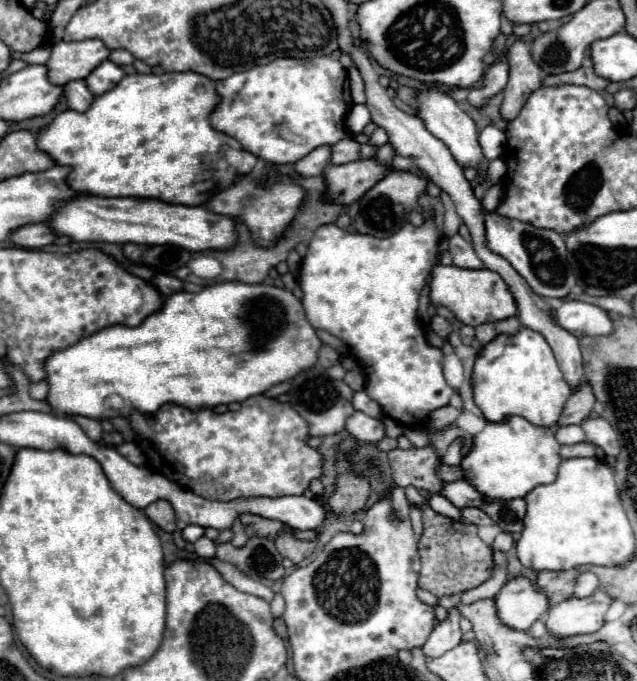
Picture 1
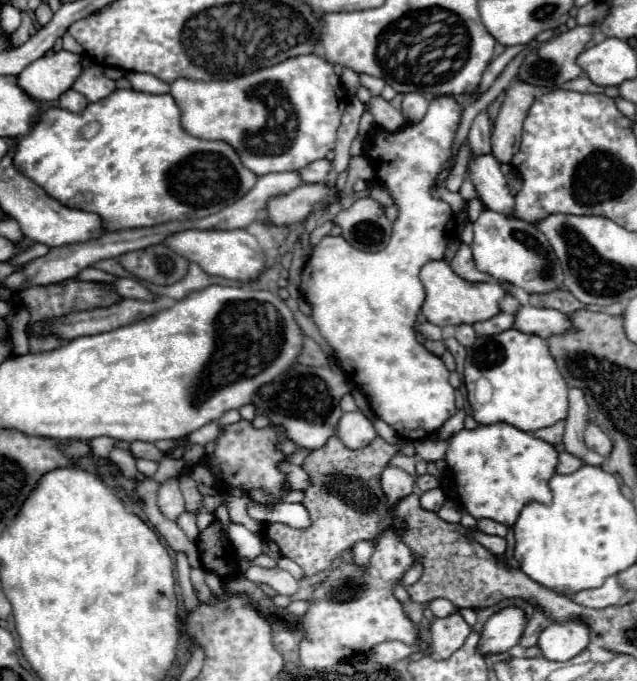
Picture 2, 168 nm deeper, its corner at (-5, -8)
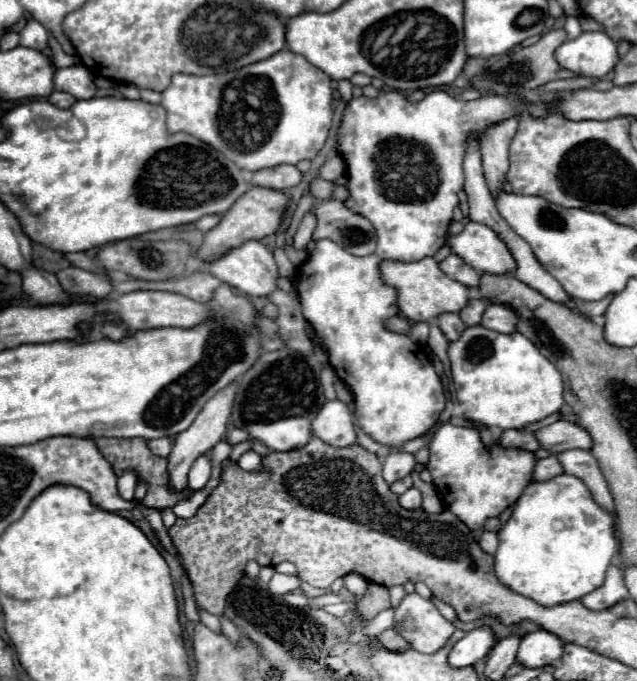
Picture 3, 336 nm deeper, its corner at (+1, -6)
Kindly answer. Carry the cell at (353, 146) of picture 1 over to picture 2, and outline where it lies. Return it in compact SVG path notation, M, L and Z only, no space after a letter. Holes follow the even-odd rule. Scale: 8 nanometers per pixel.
M323 158L323 160L317 160L317 162L309 164L307 168L299 170L299 172L301 172L301 176L303 176L305 182L325 182L331 170L333 170L333 162L327 160L327 158Z

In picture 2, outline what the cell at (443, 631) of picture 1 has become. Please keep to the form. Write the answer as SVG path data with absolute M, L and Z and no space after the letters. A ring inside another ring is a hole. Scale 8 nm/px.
M453 612L445 618L435 618L435 622L431 624L431 658L449 658L463 646L469 634L471 628L459 612Z

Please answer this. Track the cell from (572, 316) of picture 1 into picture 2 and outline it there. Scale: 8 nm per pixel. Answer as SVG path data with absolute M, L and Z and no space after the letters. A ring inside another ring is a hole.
M521 306L515 314L515 328L547 340L553 334L567 334L573 330L573 320L561 310Z

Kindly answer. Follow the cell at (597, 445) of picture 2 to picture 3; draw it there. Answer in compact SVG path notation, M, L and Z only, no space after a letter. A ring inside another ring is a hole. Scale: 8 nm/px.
M565 420L539 428L535 432L535 438L539 446L549 450L551 454L559 454L567 448L583 448L583 450L591 448L591 436L579 424Z

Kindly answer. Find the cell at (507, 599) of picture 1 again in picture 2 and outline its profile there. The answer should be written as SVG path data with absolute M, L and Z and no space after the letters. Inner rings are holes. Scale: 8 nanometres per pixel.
M507 606L493 614L483 632L481 632L481 642L479 648L483 654L505 654L509 652L515 644L519 644L521 634L525 630L527 616L519 606Z

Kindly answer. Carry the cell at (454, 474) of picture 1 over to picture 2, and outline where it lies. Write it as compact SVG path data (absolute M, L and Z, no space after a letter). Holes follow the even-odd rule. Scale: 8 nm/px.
M423 474L423 476L417 478L417 490L419 492L427 492L427 490L433 490L437 486L439 486L439 480L435 476L431 476L431 474Z

